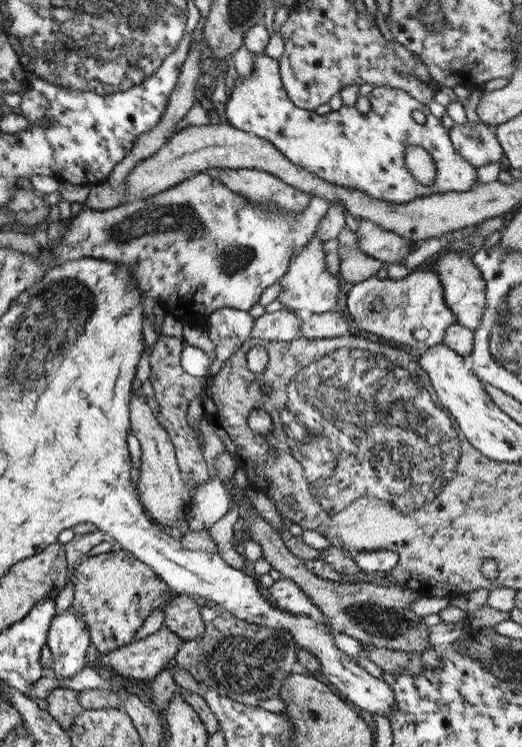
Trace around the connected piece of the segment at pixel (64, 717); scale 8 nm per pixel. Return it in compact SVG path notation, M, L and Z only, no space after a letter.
M56 687L45 696L46 711L64 731L73 722L74 716L83 710L77 702L77 693L75 690Z

